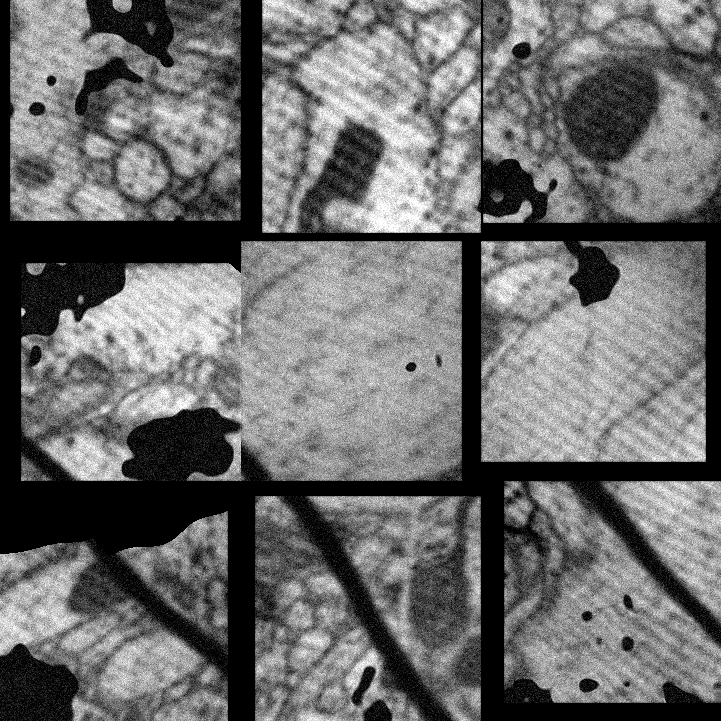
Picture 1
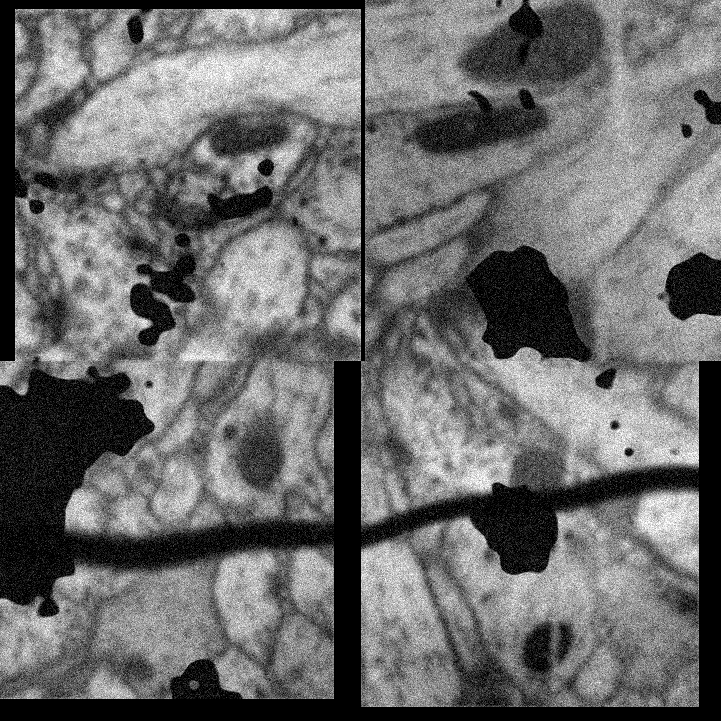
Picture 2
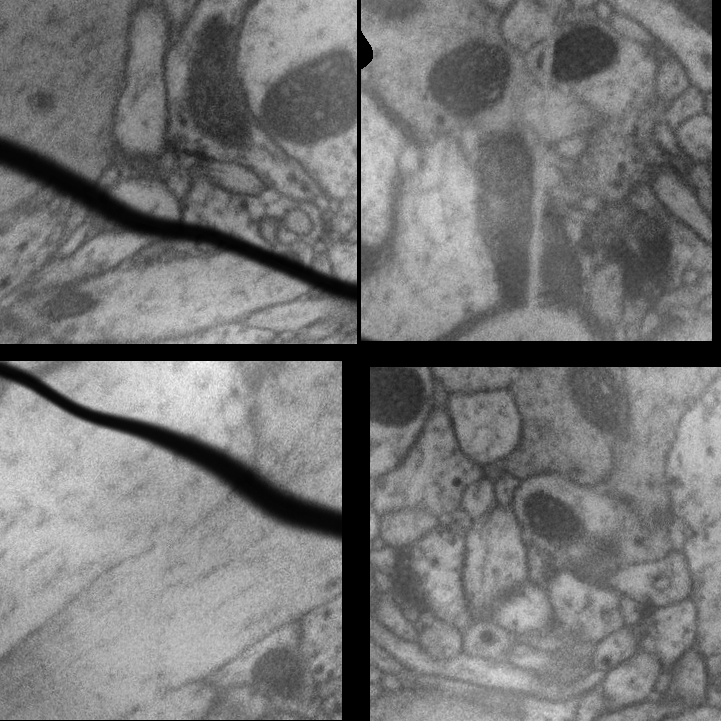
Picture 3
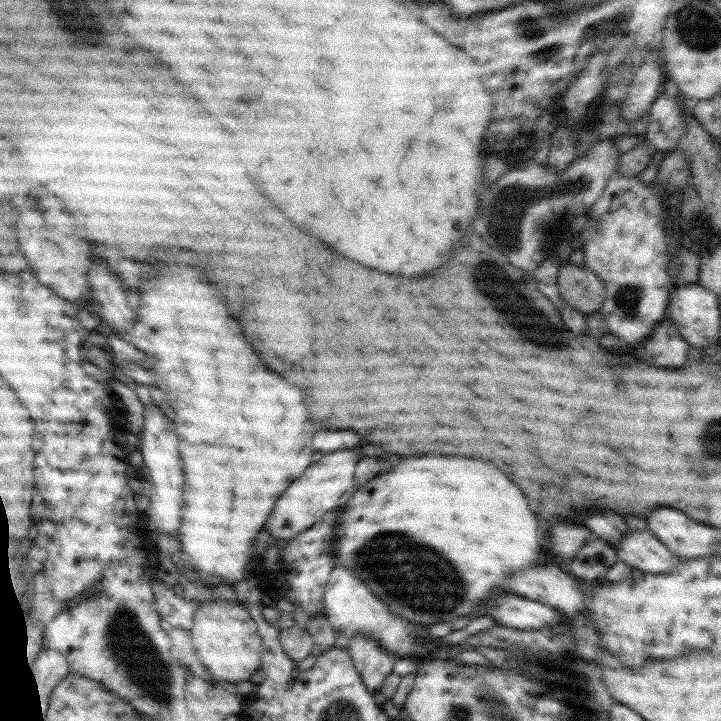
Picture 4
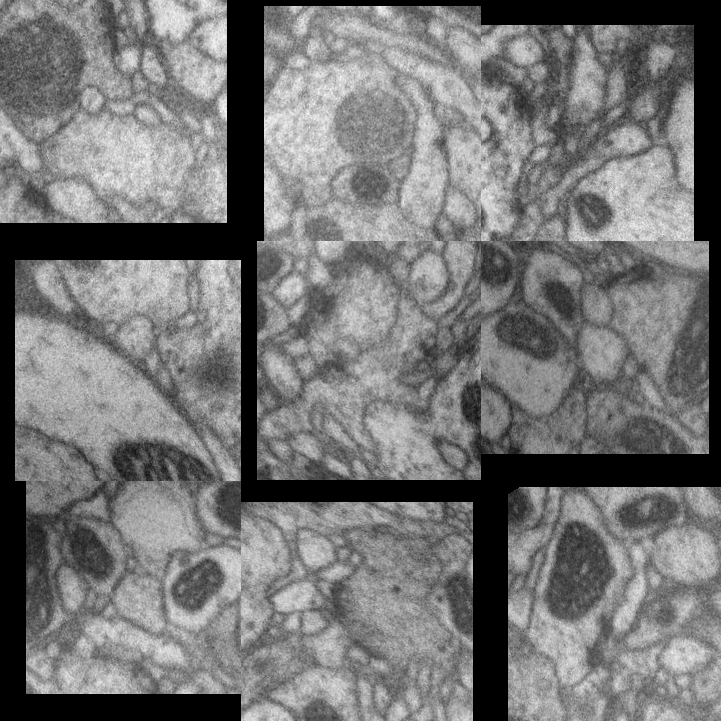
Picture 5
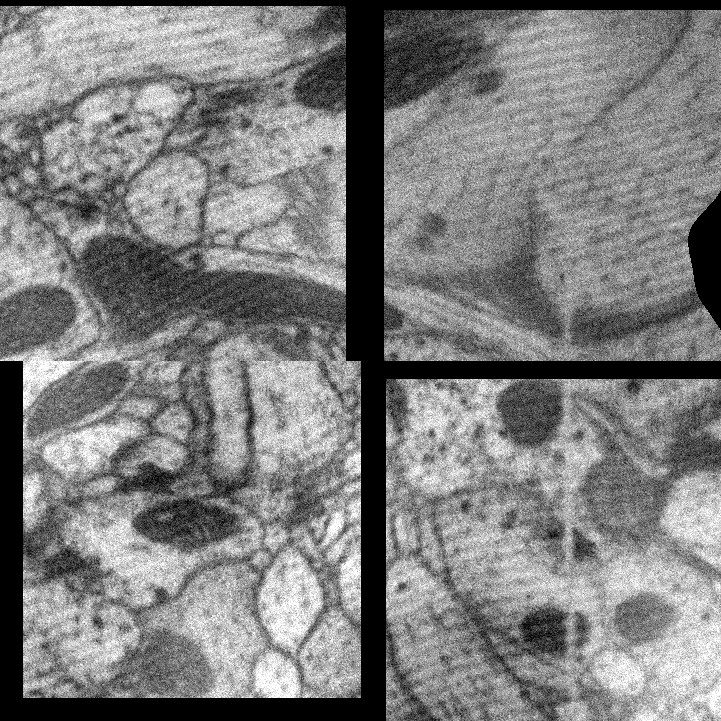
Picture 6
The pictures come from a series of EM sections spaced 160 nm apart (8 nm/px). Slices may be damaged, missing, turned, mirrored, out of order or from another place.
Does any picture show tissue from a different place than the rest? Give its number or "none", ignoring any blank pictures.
5

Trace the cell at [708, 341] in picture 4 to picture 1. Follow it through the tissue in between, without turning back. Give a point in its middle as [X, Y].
[141, 173]

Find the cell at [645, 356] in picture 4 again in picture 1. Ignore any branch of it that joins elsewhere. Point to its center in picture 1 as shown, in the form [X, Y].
[98, 147]

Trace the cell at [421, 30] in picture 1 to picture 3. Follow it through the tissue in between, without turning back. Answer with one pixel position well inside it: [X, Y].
[205, 114]

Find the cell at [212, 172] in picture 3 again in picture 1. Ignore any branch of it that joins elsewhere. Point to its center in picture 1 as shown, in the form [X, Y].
[636, 33]

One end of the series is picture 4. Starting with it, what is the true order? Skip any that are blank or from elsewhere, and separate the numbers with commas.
4, 1, 3, 6, 2

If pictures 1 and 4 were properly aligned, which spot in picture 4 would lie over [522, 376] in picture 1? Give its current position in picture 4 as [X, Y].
[134, 234]

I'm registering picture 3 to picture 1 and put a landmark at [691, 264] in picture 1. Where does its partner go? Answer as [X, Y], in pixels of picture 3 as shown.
[54, 698]

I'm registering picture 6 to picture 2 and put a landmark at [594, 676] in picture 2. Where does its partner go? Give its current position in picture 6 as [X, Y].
[618, 661]

